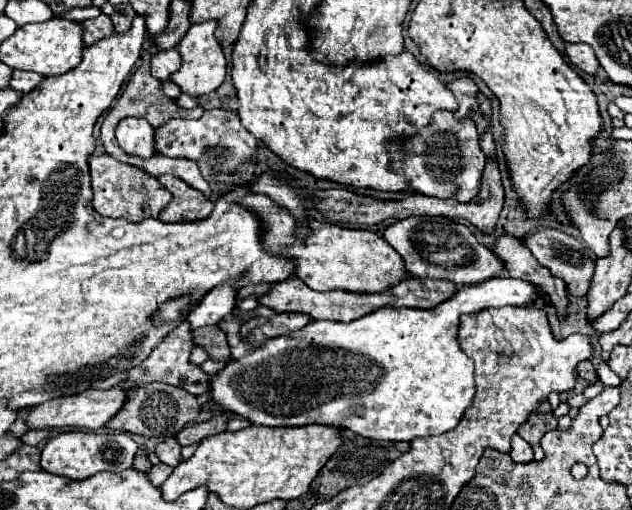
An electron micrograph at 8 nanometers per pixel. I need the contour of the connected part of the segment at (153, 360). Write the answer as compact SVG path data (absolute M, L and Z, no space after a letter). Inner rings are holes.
M183 320L175 330L171 330L165 340L149 354L147 360L143 360L139 366L129 370L129 380L133 380L133 386L139 384L149 384L149 382L165 382L171 386L179 386L183 390L187 390L193 396L201 396L207 392L207 384L209 384L209 376L205 372L201 372L199 366L193 366L189 362L189 354L193 350L193 342L191 342L191 328L187 324L187 320Z

